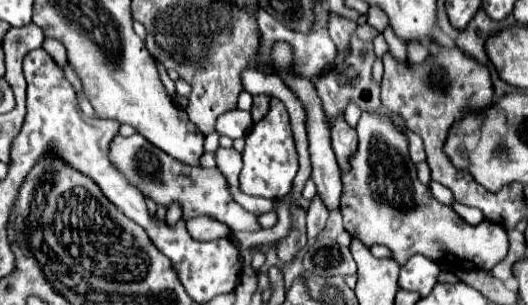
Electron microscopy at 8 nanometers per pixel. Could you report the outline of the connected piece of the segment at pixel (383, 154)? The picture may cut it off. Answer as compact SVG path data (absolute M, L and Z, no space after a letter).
M380 109L362 115L358 125L358 151L352 157L350 175L342 175L342 215L344 229L358 237L366 247L374 243L386 245L394 261L404 265L412 255L422 253L432 261L444 259L458 269L490 271L508 253L506 229L498 223L482 221L478 225L466 223L452 207L438 203L428 187L416 177L416 167L410 159L408 137L398 129L390 115Z

